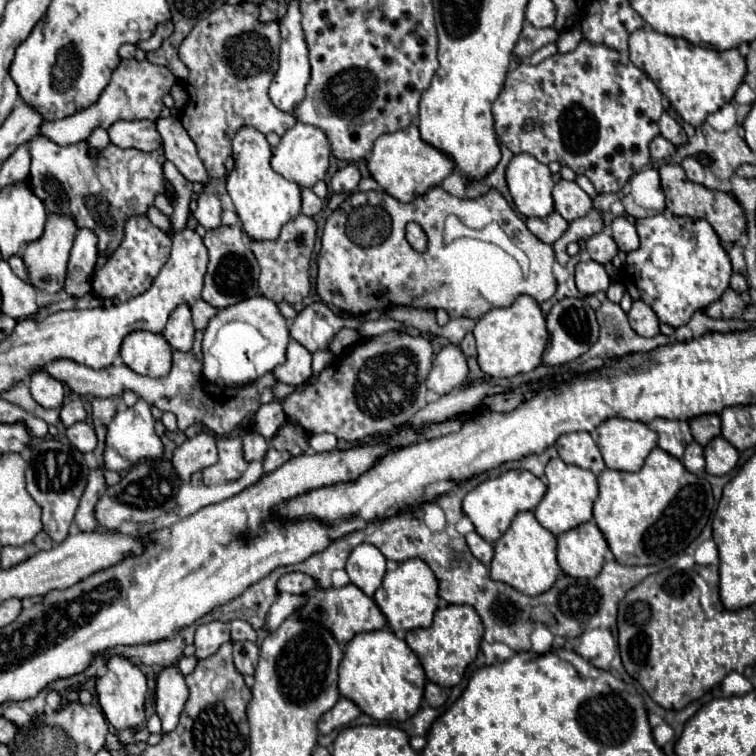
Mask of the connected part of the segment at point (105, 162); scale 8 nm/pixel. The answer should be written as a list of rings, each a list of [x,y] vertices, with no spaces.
[[[44,135],[28,141],[32,155],[30,185],[32,191],[44,201],[46,209],[72,215],[78,227],[92,227],[100,239],[100,251],[112,255],[120,245],[124,223],[134,213],[146,213],[154,203],[156,193],[164,193],[164,151],[150,153],[136,149],[120,149],[108,145],[96,159],[88,155],[84,141],[74,145],[58,145]]]

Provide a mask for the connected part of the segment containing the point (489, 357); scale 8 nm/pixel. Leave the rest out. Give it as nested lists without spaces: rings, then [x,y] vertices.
[[[520,295],[510,307],[492,309],[484,317],[480,317],[474,327],[474,337],[478,351],[476,359],[480,369],[488,377],[496,377],[496,379],[514,377],[516,373],[528,373],[536,369],[542,361],[542,353],[548,343],[544,315],[538,303],[528,295]]]

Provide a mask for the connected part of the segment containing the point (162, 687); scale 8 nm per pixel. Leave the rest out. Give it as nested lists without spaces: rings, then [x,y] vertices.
[[[176,667],[162,669],[156,679],[156,713],[162,721],[162,735],[176,729],[186,699],[188,687],[184,683],[184,675]]]

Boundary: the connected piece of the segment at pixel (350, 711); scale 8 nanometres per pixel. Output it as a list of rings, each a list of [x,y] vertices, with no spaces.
[[[340,697],[338,703],[320,717],[318,721],[318,731],[328,735],[330,731],[342,727],[342,725],[348,725],[352,719],[356,719],[360,715],[360,709],[350,701],[350,699],[344,699]]]

